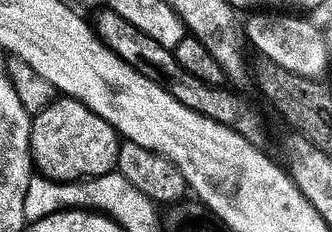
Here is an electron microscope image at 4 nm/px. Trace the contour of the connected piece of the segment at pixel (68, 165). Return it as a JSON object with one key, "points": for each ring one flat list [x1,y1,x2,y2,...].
{"points":[[56,98,32,121,32,163,35,171,46,179,63,184,115,173,121,143,120,133,110,126,110,122,98,118,94,110,77,100]]}

